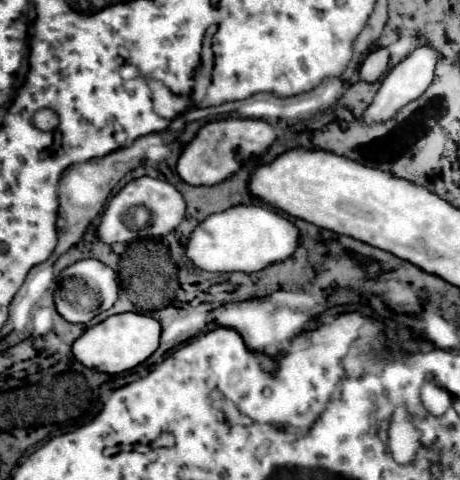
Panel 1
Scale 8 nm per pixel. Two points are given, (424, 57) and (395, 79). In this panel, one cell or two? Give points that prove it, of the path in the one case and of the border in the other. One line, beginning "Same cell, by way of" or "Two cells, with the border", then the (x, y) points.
Same cell, by way of (409, 73)

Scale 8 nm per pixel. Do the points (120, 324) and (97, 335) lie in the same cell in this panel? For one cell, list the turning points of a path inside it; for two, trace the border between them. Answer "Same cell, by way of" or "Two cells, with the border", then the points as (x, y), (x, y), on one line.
Same cell, by way of (109, 337)

